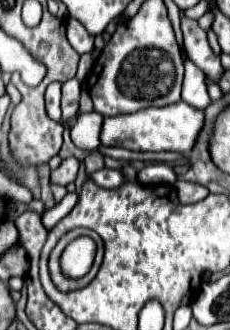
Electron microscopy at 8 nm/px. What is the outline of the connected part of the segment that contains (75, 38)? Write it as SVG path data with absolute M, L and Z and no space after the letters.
M75 19L66 21L66 35L69 43L80 54L90 53L94 49L94 37Z

